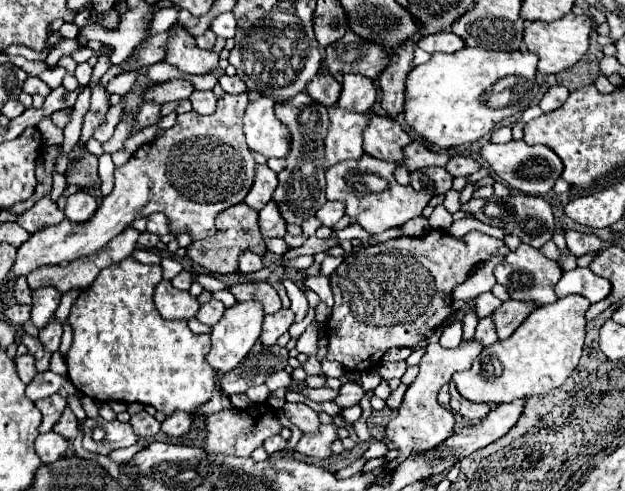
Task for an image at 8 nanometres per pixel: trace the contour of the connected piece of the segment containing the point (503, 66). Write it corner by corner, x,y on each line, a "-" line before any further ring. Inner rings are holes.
481,46
461,48
453,54
433,54
429,62
415,66
407,78
407,98
405,98
405,122
431,146
439,150
455,148
459,144
475,142
481,136
493,132
493,128
523,110
521,104
509,104
505,108
487,106
487,94
497,80
507,76
519,76
527,84
525,106
539,92
537,84
537,60
529,50
499,52

